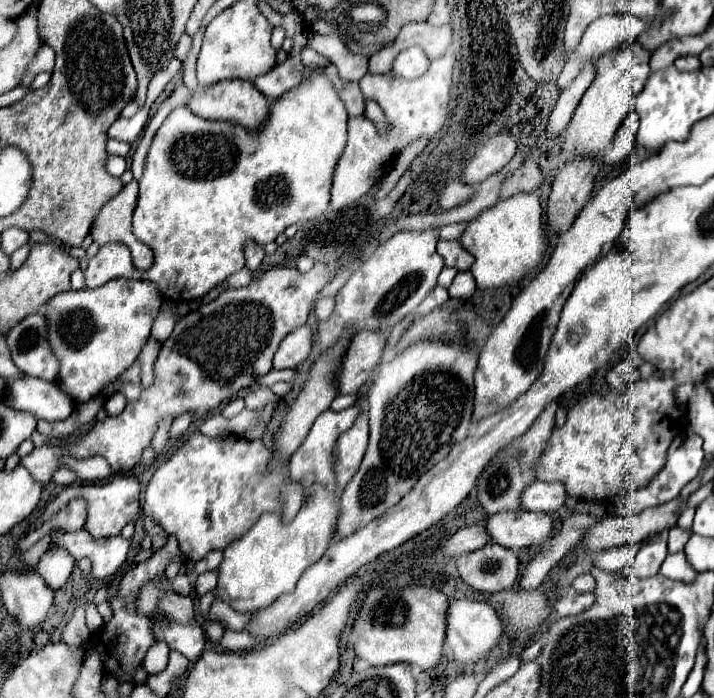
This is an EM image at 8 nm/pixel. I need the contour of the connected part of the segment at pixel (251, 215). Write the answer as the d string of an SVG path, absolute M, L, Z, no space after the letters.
M311 64L305 68L303 72L303 80L297 88L285 92L281 98L277 98L273 104L271 104L271 110L269 110L269 118L267 122L259 128L259 130L247 130L239 124L233 124L233 122L223 122L223 120L205 120L205 118L199 118L195 116L189 108L175 108L167 118L165 122L161 124L161 128L157 130L153 142L151 142L151 148L147 152L147 158L145 158L145 168L143 168L143 176L139 178L139 204L135 208L135 214L133 214L133 228L135 228L135 236L145 242L151 250L153 250L153 256L155 256L155 262L149 270L137 270L131 262L131 252L123 246L123 244L109 243L105 246L101 246L101 250L89 260L89 266L85 270L85 286L87 288L97 288L97 286L103 286L105 282L113 280L113 278L135 278L135 280L147 280L147 282L153 282L159 292L163 294L165 300L173 300L173 302L189 302L189 300L197 300L197 298L203 298L211 288L219 286L227 276L239 272L243 266L245 266L245 258L243 258L243 242L247 238L253 238L255 242L259 244L269 244L269 242L275 242L275 238L291 224L299 224L299 222L305 222L305 220L313 220L317 216L321 216L327 206L329 206L329 188L331 188L331 178L333 178L333 170L335 170L335 164L345 148L345 140L347 140L347 112L345 112L345 106L343 102L339 100L333 84L329 82L329 78L325 76L323 72L323 66L317 66L317 64Z

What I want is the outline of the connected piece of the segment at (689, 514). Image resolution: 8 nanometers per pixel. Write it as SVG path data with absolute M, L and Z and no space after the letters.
M691 498L691 502L689 502L687 508L685 508L685 512L683 512L681 518L677 520L677 526L681 526L681 528L689 528L689 526L691 526L693 514L695 514L695 504L697 504L697 498Z

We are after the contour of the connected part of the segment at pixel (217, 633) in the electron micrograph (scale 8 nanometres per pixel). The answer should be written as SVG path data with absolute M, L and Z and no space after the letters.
M209 622L209 624L205 626L205 634L207 634L207 638L209 638L211 642L215 642L215 644L221 640L223 632L225 632L225 628L223 628L219 622Z

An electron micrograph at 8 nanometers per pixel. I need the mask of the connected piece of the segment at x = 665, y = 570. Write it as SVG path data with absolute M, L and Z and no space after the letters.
M677 552L671 558L671 564L663 564L659 574L663 574L665 578L671 578L671 580L679 580L679 582L687 582L687 584L693 584L695 578L697 578L697 570L689 564L685 552Z

